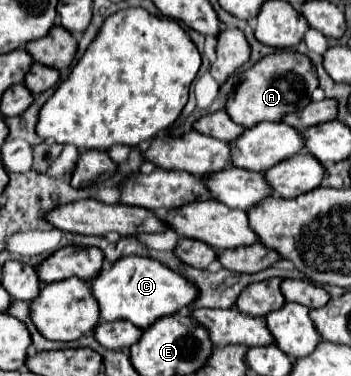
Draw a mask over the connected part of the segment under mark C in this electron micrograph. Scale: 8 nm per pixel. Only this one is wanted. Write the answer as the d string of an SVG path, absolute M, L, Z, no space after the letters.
M125 257L115 261L91 281L91 289L101 309L101 321L131 321L139 329L151 327L151 323L161 317L175 315L197 299L197 287L193 287L189 279L149 257Z

